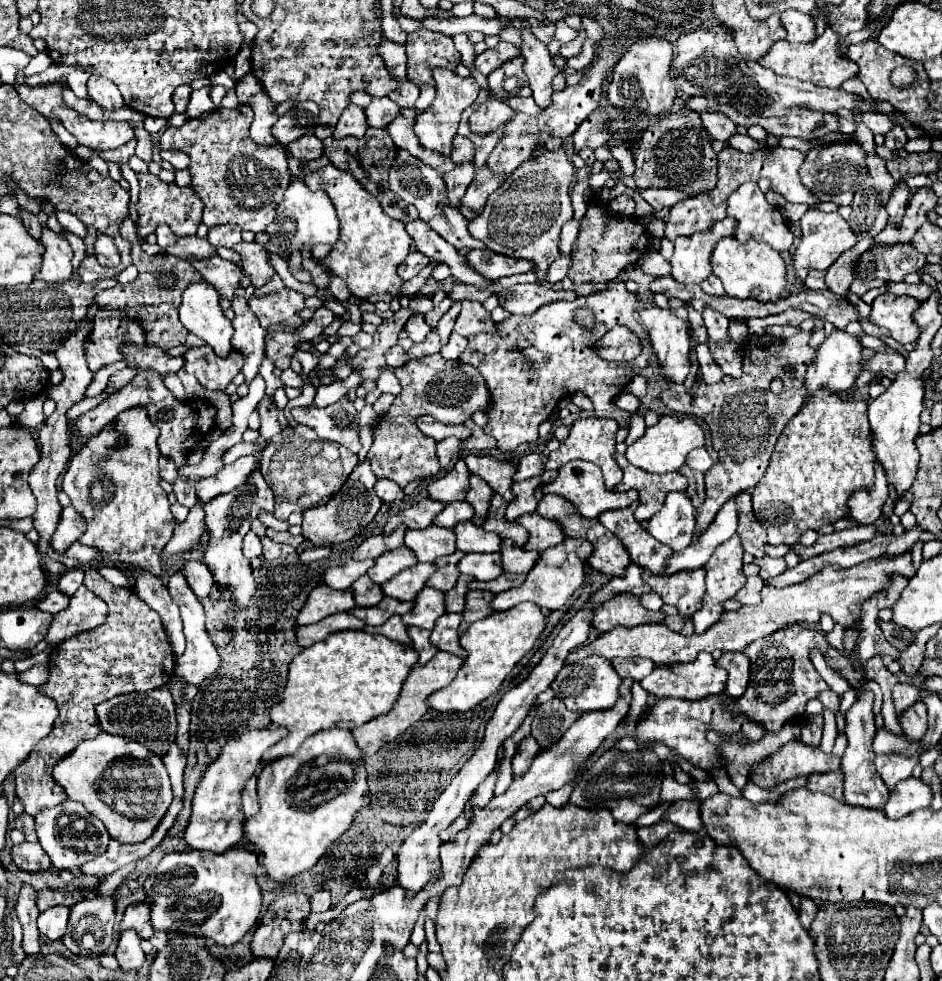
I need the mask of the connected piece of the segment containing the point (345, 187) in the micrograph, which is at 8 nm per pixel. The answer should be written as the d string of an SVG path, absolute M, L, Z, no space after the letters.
M333 163L321 167L317 171L317 175L307 175L305 183L311 191L325 191L329 195L329 199L333 201L339 221L341 221L341 237L339 243L329 251L325 263L347 283L351 295L355 295L357 299L365 299L365 301L391 301L401 287L401 279L397 275L397 265L407 257L409 247L411 247L411 235L407 235L405 225L399 223L397 219L391 219L389 215L385 215L385 211L381 209L381 203L367 191L363 189L363 185L349 173L349 171L341 171L337 167L333 167Z

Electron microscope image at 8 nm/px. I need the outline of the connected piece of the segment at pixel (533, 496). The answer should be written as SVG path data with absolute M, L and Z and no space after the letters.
M533 477L527 481L517 481L517 483L513 483L511 489L515 493L515 499L507 505L505 519L515 521L517 517L521 517L525 513L533 513L539 503L539 497L541 497L541 479Z

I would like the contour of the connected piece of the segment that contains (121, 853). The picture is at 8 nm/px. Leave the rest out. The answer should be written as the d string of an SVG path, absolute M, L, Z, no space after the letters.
M175 797L173 803L169 805L165 817L161 819L161 823L157 825L157 829L153 831L151 837L147 837L145 841L139 841L139 843L121 843L117 839L111 839L107 851L101 857L85 863L81 867L81 873L87 873L87 875L109 875L109 873L117 871L119 867L125 867L129 863L141 861L143 857L147 857L163 841L163 837L167 835L169 827L175 823L179 811L181 811L181 799Z

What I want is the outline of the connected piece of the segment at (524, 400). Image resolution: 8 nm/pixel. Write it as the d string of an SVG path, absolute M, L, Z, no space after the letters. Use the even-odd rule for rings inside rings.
M615 285L589 297L577 297L575 301L547 303L533 315L511 315L497 325L499 335L469 337L469 345L463 351L461 361L479 369L493 395L495 405L491 411L487 411L491 423L485 427L485 433L497 441L499 451L515 451L517 445L535 441L539 437L537 427L551 417L555 405L563 397L577 391L585 393L593 401L597 417L615 419L621 429L631 425L631 413L615 407L615 397L627 385L627 381L615 381L617 377L607 371L609 365L613 367L613 363L593 355L593 343L613 325L627 325L639 335L639 309L643 303L645 301L627 291L625 285ZM577 307L587 307L593 311L595 325L591 329L581 327L575 321Z

